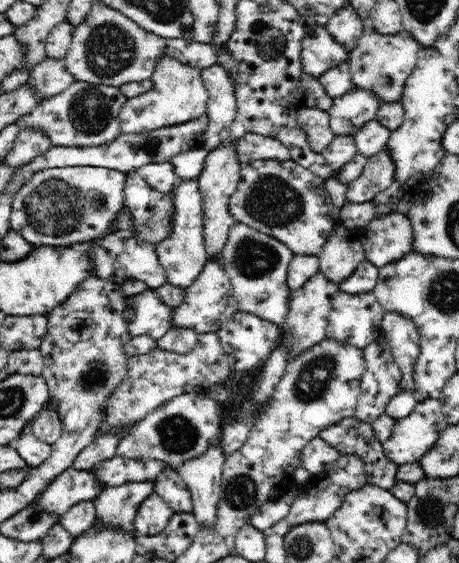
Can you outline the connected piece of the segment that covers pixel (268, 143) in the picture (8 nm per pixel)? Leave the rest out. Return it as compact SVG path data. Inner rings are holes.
M245 133L237 139L236 150L241 164L259 159L288 161L292 157L281 141L255 133Z

